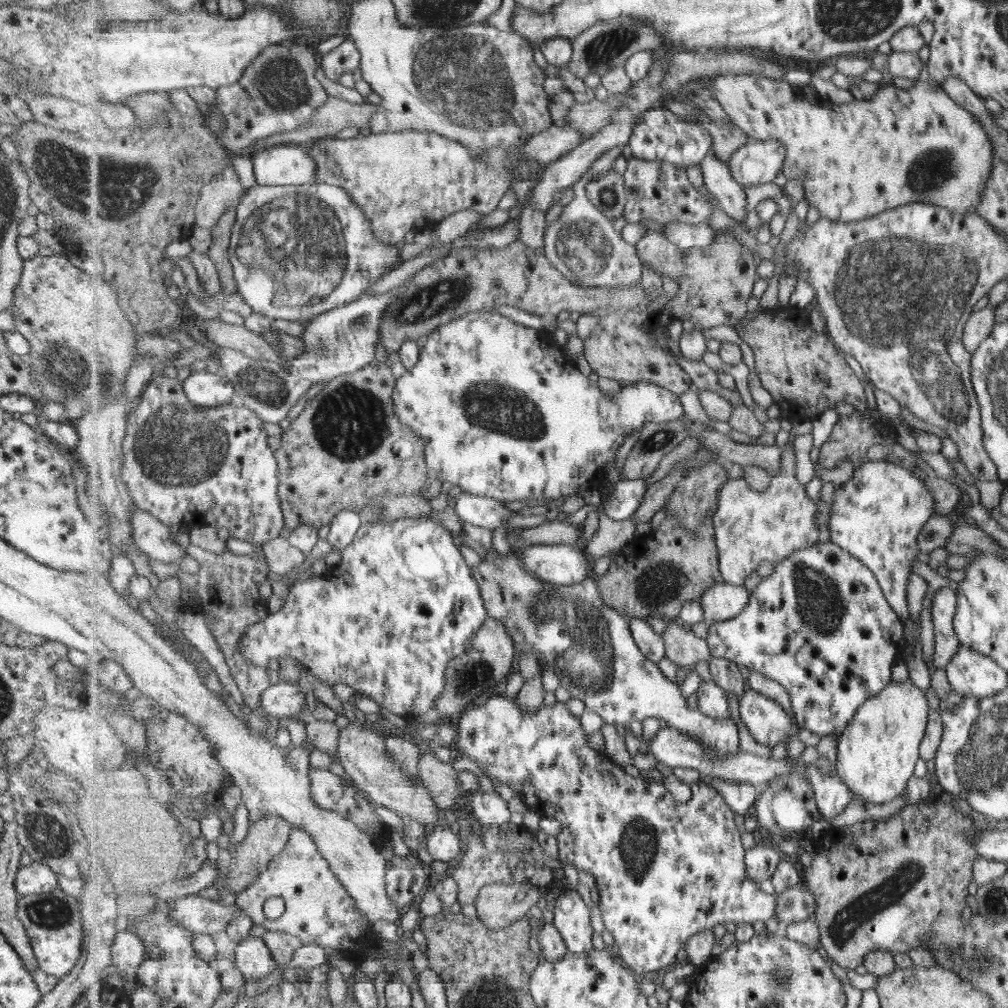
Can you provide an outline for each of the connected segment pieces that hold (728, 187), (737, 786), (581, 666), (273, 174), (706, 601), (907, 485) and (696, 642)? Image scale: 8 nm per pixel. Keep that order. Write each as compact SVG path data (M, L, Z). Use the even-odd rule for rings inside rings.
M713 150L703 159L701 170L704 186L718 200L721 209L745 230L744 222L747 217L745 185L733 178L730 165L722 161Z
M701 775L701 779L707 784L711 784L713 788L719 788L729 806L743 817L747 814L747 810L756 804L755 798L757 798L759 790L751 783L730 783L711 775Z
M516 540L506 557L486 551L484 559L480 559L477 571L473 572L473 576L482 586L488 616L501 619L506 624L509 634L518 644L519 655L537 658L540 653L540 656L556 669L563 681L563 687L572 698L580 701L584 708L599 714L604 718L605 724L632 724L636 727L636 724L645 718L657 718L662 726L685 731L724 755L736 755L740 751L739 726L735 724L735 720L731 717L727 720L708 717L699 708L689 708L689 700L683 698L679 684L669 680L658 665L641 652L640 645L632 635L630 618L604 601L596 578L587 578L583 583L572 586L555 586L542 582L525 569L525 547L526 544Z
M299 146L269 147L253 155L257 184L265 186L311 185L316 180L316 161Z
M727 582L713 585L700 599L704 609L705 622L711 626L740 615L749 604L752 593L744 585Z
M887 460L872 461L859 467L851 481L835 488L831 503L830 523L831 536L835 544L844 548L855 556L862 564L871 569L878 578L884 595L895 612L903 621L909 618L909 604L907 604L907 580L911 573L911 566L917 560L921 550L917 547L917 536L927 521L935 513L936 498L929 491L925 482L913 474L912 470L901 465L889 464Z
M668 620L663 633L666 656L681 668L690 670L697 662L710 662L708 640L699 638L690 627L679 620Z

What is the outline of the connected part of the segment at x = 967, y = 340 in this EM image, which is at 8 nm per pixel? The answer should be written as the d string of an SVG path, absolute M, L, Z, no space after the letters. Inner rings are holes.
M987 304L986 307L973 312L967 323L964 323L963 335L961 340L964 347L969 352L973 352L980 343L988 338L988 335L995 327L994 307Z

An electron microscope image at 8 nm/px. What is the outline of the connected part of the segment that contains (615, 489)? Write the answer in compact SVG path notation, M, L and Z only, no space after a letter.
M621 479L615 484L605 481L600 491L604 492L605 490L610 490L610 492L603 498L605 499L604 512L613 520L620 521L634 516L636 510L644 503L649 487L647 488L644 479Z

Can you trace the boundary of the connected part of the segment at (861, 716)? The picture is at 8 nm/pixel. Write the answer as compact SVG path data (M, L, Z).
M913 681L888 684L860 711L839 735L836 771L842 781L864 802L885 804L895 800L909 784L920 757L930 713L925 691Z

